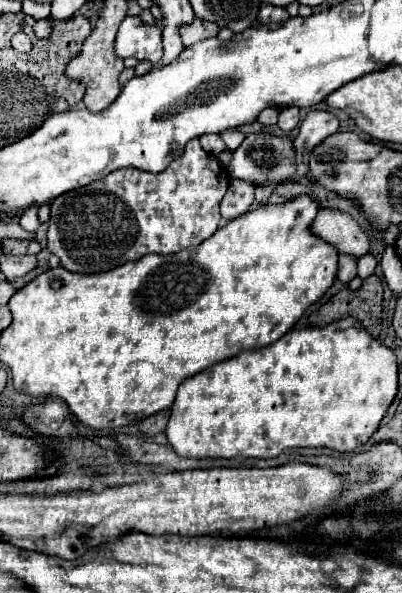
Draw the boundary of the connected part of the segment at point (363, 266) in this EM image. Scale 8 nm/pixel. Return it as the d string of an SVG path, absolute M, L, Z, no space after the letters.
M372 254L356 258L356 264L358 264L358 276L360 278L368 278L374 272L374 268L376 268L376 260L374 260Z

